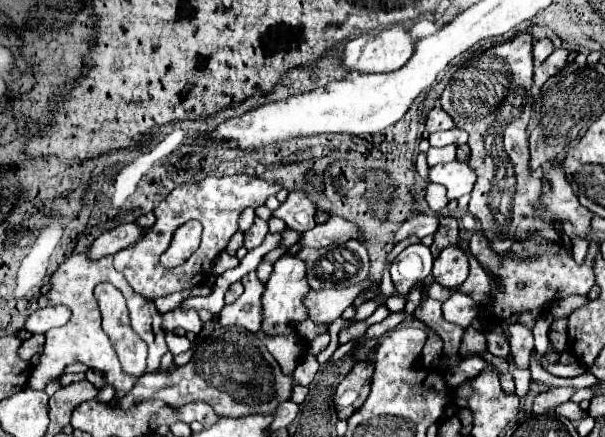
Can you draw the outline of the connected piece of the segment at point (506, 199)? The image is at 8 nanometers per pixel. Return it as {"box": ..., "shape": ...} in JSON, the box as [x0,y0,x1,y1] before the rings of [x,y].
{"box":[440,33,562,241],"shape":[[[520,33],[514,39],[494,45],[486,51],[474,53],[464,65],[460,65],[452,79],[448,81],[440,103],[444,111],[454,119],[458,129],[464,129],[468,137],[468,147],[472,151],[470,155],[470,169],[476,173],[476,183],[472,189],[472,199],[468,205],[468,211],[472,217],[480,221],[480,231],[486,231],[492,239],[524,239],[526,235],[532,235],[534,231],[544,235],[546,239],[562,241],[558,231],[550,227],[550,223],[536,217],[538,201],[542,201],[542,179],[532,177],[530,169],[530,149],[528,149],[528,135],[526,127],[532,117],[532,75],[534,75],[534,59],[532,59],[532,47],[534,37],[530,33]]]}

